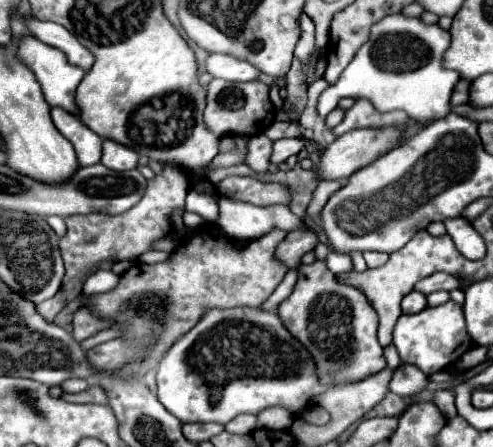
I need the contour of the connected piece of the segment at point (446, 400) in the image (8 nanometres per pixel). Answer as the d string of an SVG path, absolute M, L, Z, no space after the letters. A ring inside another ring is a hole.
M451 388L437 390L433 402L435 402L435 406L437 406L447 418L453 418L453 416L457 414L457 410L455 410L455 392L453 392Z

